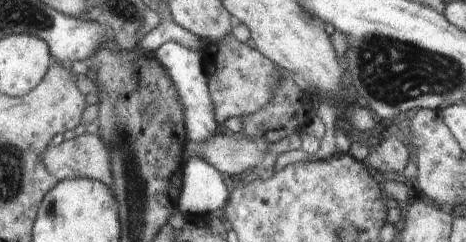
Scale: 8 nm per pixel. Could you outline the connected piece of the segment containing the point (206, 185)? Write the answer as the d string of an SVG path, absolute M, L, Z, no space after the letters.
M202 160L185 162L176 210L184 216L221 215L230 193L224 185L224 176Z

